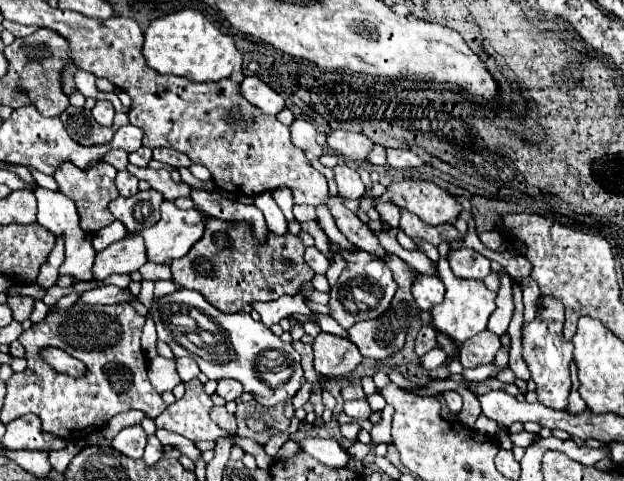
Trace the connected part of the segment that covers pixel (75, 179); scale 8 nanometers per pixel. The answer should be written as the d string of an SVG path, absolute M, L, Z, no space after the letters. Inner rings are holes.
M62 163L56 169L54 179L58 183L58 193L66 195L68 199L72 199L76 203L76 209L78 209L78 215L80 215L80 227L86 233L94 235L96 231L100 231L102 227L106 227L106 225L110 225L114 221L114 215L108 211L108 203L118 197L116 185L114 185L116 169L112 165L94 163L88 169L80 169L80 167L72 165L72 163Z

